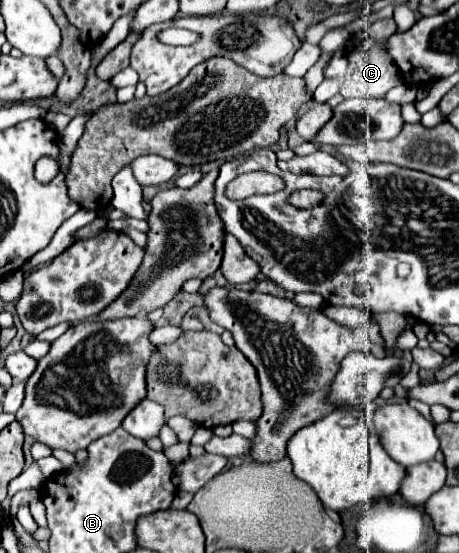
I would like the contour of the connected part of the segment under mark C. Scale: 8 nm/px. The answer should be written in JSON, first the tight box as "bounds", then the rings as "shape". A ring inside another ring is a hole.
{"bounds":[342,45,404,97],"shape":[[[374,45],[368,53],[350,51],[348,59],[350,71],[342,87],[342,97],[384,97],[404,81],[402,71],[380,45]]]}

